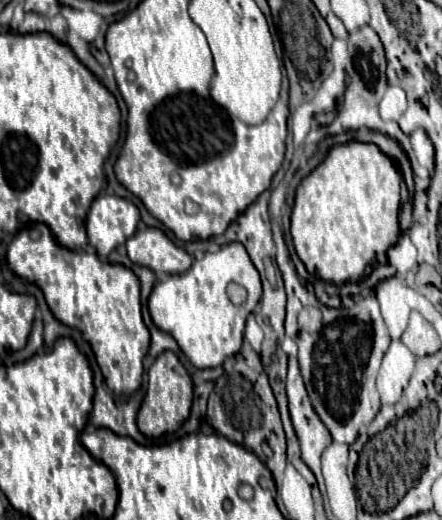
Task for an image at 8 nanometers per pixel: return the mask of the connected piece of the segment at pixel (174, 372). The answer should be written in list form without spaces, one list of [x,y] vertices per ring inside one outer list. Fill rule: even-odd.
[[[164,351],[148,371],[148,389],[138,411],[138,429],[146,437],[174,433],[190,415],[192,405],[192,379],[184,365],[172,351]]]

